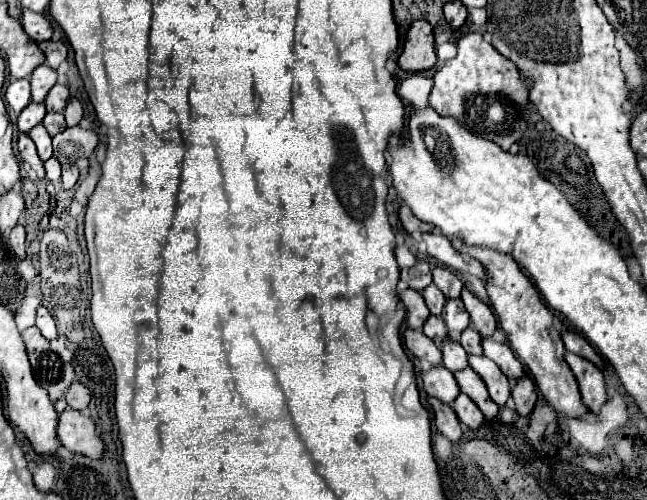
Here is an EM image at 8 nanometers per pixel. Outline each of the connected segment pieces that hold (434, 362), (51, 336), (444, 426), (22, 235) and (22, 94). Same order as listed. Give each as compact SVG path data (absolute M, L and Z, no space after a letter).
M407 330L405 332L405 346L411 354L415 354L423 362L429 362L431 366L441 366L441 362L443 362L441 350L435 346L433 340L429 340L419 330Z
M39 306L39 308L37 308L37 328L41 330L41 334L43 334L47 340L55 340L55 338L57 338L55 322L53 322L53 318L49 316L49 312L47 312L45 306Z
M431 398L429 402L431 402L433 412L435 412L435 426L437 426L437 430L443 436L447 436L451 442L459 442L463 432L461 432L461 424L459 424L457 414L453 412L453 408L443 404L443 402L439 402L439 400L435 400L435 398Z
M23 222L17 224L11 232L9 232L8 238L9 249L13 250L13 254L19 259L26 257L26 233L23 228Z
M21 78L21 80L13 80L7 90L5 90L5 98L11 106L11 110L15 114L19 114L29 102L31 102L31 94L29 94L29 78Z

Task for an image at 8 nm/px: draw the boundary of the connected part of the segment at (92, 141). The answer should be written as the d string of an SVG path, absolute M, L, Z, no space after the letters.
M81 126L65 128L61 134L53 136L53 156L65 164L65 162L77 162L81 156L89 156L99 138L93 130L83 130Z

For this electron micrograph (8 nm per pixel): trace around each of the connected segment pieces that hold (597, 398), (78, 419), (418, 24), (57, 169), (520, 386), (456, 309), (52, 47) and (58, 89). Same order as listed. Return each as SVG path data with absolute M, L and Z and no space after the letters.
M565 352L567 356L567 364L573 370L577 382L579 382L579 390L583 396L585 406L597 414L599 408L607 402L607 394L605 394L605 382L603 382L603 372L591 364L589 360L573 354L573 352Z
M65 408L59 414L57 438L71 452L85 454L89 458L101 458L103 454L103 442L95 434L95 422L73 408Z
M415 20L407 30L403 52L399 56L399 66L407 72L423 72L437 64L435 36L433 28L425 20Z
M49 158L49 160L45 162L45 172L47 172L47 178L49 178L51 182L57 182L57 180L61 178L61 164L59 164L55 158Z
M529 376L515 382L515 386L511 390L511 398L515 402L517 414L521 414L521 416L531 414L531 410L535 408L535 402L537 402L537 390L535 390L535 384L531 382Z
M447 300L447 304L445 304L445 322L447 322L449 334L453 338L459 338L461 332L471 324L469 314L465 312L465 306L461 304L461 300Z
M47 40L43 44L39 44L39 48L43 50L43 54L47 56L47 64L51 68L57 68L65 58L67 58L67 46L61 40Z
M55 84L55 86L49 90L47 98L45 98L45 108L47 108L47 112L61 112L61 110L65 108L65 104L67 104L67 98L69 98L67 86Z

